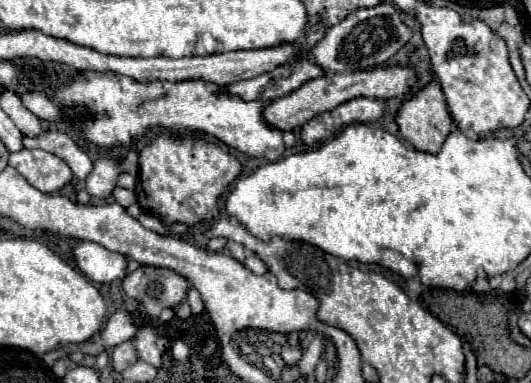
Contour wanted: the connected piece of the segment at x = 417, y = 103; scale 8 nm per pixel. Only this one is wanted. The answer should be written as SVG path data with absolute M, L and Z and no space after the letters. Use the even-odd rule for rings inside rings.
M437 79L429 81L411 99L407 99L399 107L399 111L395 115L395 121L399 125L399 133L403 135L403 139L407 143L411 143L419 151L437 153L441 149L445 137L451 133L451 115L449 115L449 109L445 105L445 97L443 97L443 91L441 91L439 81Z

